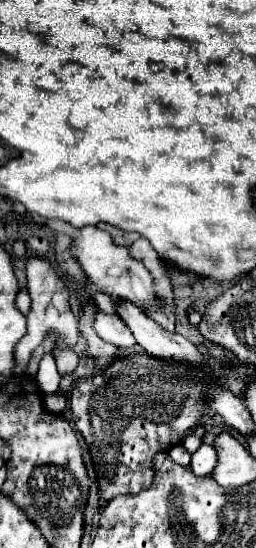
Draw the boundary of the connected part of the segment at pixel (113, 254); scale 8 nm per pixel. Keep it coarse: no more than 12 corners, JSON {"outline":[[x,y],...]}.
{"outline":[[95,226],[73,256],[97,290],[157,304],[147,268]]}

